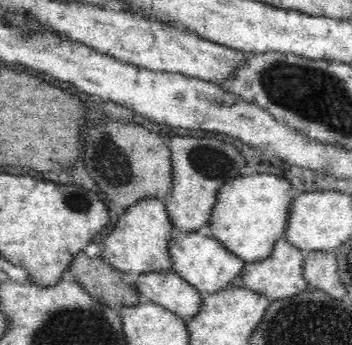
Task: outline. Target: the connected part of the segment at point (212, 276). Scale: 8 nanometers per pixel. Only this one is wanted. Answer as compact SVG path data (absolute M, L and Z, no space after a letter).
M206 229L191 232L191 234L183 236L183 238L171 236L169 251L171 251L173 270L179 273L188 283L191 283L203 298L209 294L221 292L227 286L233 286L233 282L241 276L241 272L245 268L244 260L241 260L235 253L228 251Z

